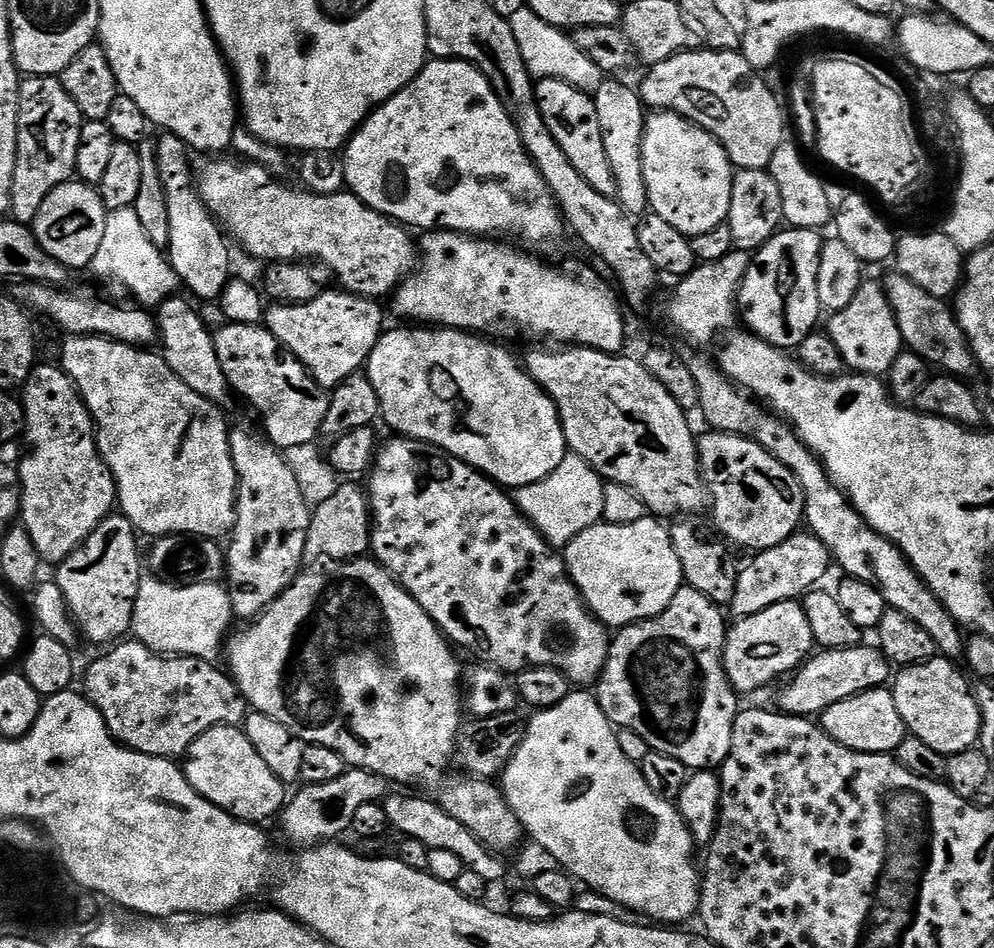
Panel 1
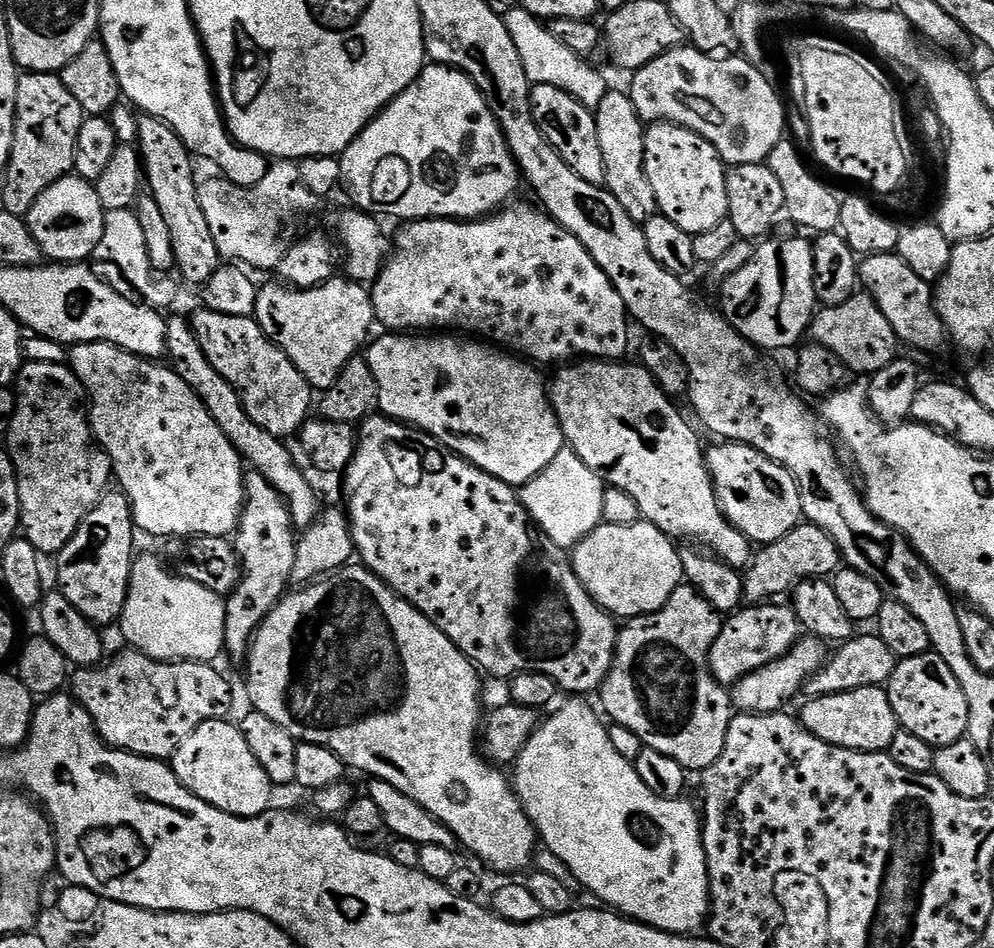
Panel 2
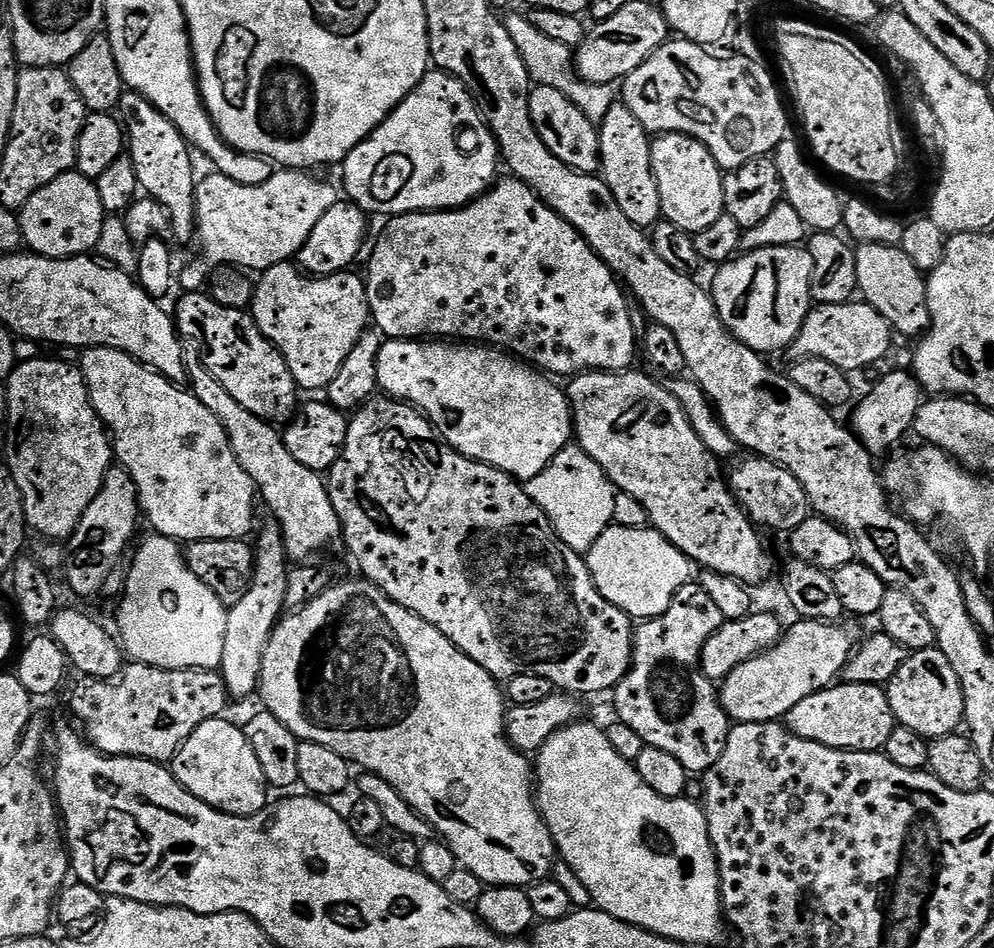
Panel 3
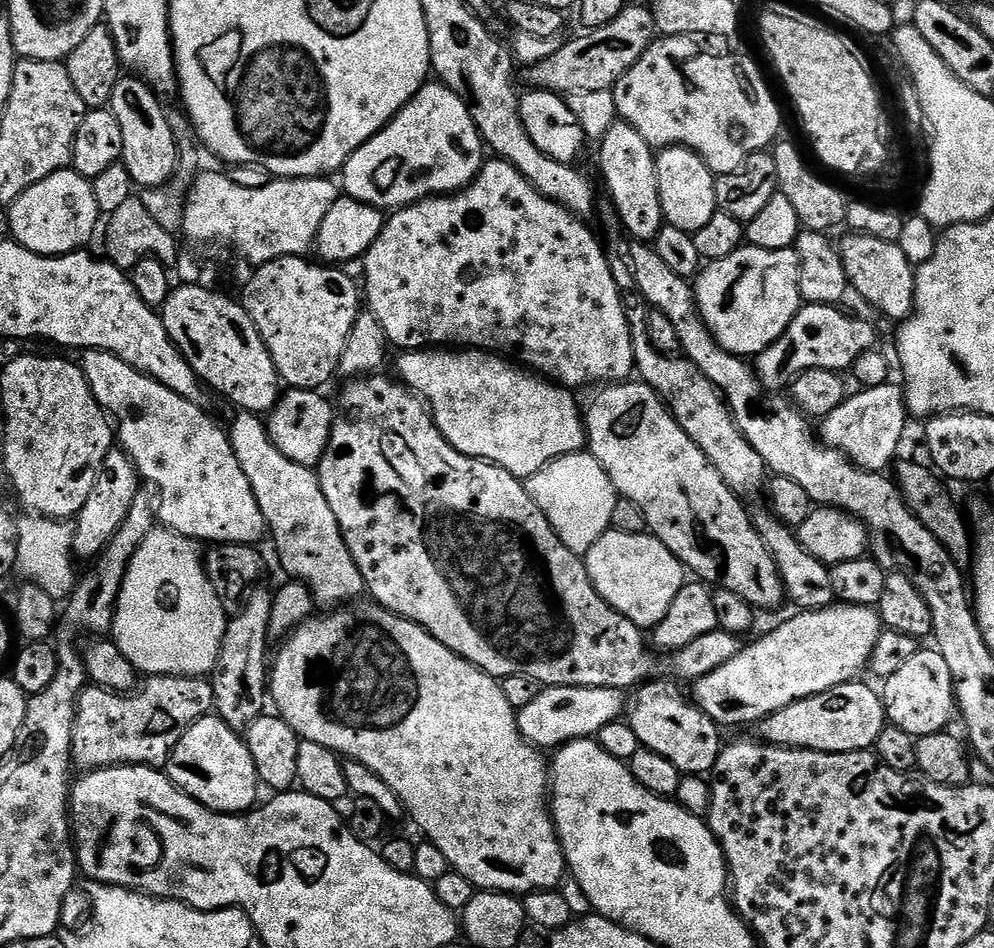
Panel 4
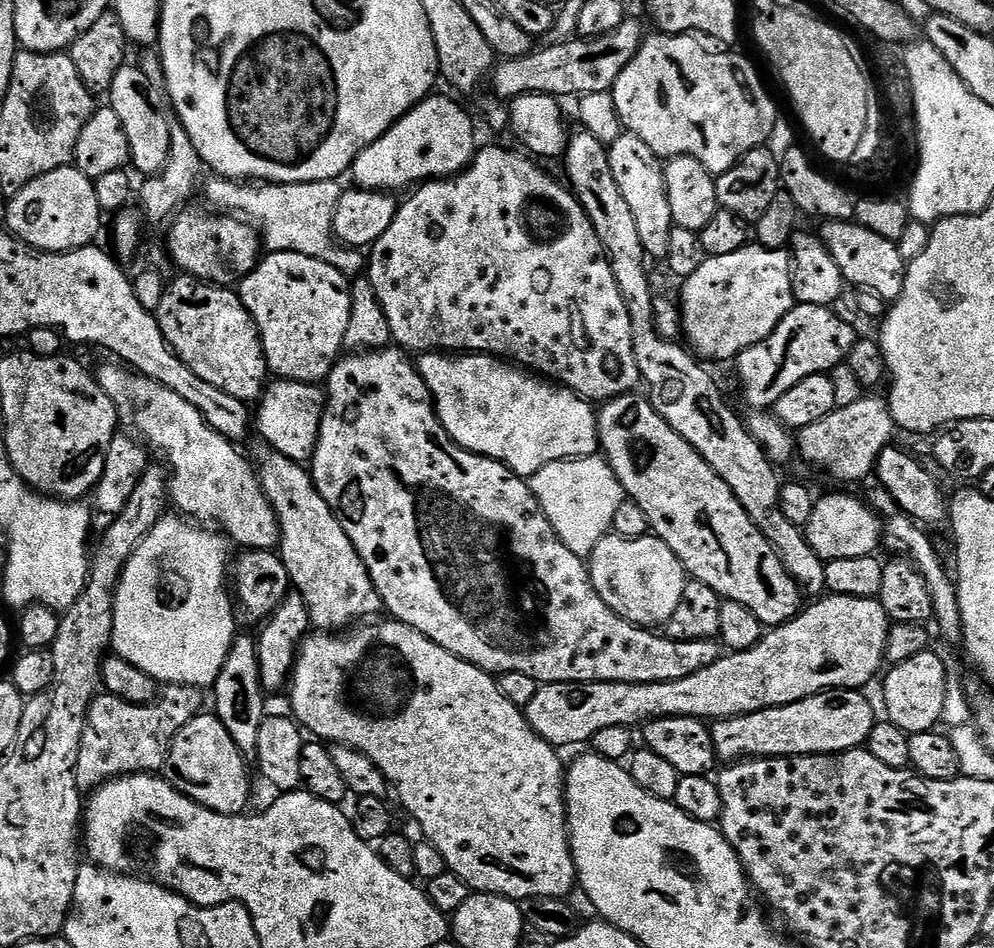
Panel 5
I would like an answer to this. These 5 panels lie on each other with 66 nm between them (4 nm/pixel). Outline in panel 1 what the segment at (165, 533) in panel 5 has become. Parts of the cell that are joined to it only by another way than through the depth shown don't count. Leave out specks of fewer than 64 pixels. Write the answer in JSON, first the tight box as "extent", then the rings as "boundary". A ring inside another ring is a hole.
{"extent":[131,578,234,660],"boundary":[[[160,578],[152,579],[156,580],[141,579],[132,615],[131,635],[153,652],[212,660],[225,643],[224,631],[228,623],[234,620],[229,593],[216,592],[220,591],[217,585],[207,582],[188,582],[181,586],[179,583],[163,584]]]}

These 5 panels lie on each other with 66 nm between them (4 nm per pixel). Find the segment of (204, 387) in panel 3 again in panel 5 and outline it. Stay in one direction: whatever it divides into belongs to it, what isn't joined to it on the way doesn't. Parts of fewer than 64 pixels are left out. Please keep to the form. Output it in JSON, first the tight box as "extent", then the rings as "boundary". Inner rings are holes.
{"extent":[258,450,382,630],"boundary":[[[268,450],[265,453],[258,463],[258,475],[262,490],[272,503],[280,523],[278,555],[286,566],[291,587],[306,602],[311,627],[316,630],[344,630],[365,618],[375,617],[372,615],[382,608],[378,590],[358,550],[354,550],[354,542],[350,542],[346,530],[342,530],[340,520],[332,513],[322,494],[318,494],[311,471],[303,463],[286,458],[281,452]]]}

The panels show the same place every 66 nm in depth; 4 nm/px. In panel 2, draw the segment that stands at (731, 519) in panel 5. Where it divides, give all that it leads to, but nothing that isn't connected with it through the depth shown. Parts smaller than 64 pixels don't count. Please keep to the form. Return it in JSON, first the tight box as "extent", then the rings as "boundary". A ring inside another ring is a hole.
{"extent":[550,358,750,569],"boundary":[[[580,358],[565,363],[552,384],[550,380],[552,409],[556,412],[560,429],[564,431],[567,447],[611,487],[626,490],[626,494],[638,502],[641,517],[673,541],[680,542],[685,536],[688,542],[707,550],[732,568],[747,569],[750,563],[750,542],[720,509],[716,487],[708,473],[706,448],[700,445],[696,437],[697,429],[688,425],[687,418],[672,405],[675,404],[673,397],[667,396],[657,386],[656,379],[644,367],[636,362],[624,363]]]}

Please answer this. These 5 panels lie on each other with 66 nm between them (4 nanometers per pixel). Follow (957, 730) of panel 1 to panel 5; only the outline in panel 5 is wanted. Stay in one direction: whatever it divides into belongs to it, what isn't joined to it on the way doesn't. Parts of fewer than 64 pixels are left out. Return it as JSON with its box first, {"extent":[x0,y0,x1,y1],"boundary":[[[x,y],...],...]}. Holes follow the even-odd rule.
{"extent":[883,650,948,732],"boundary":[[[935,650],[922,654],[914,654],[914,658],[906,658],[906,662],[893,664],[887,669],[888,677],[884,680],[884,712],[883,715],[891,724],[898,726],[903,732],[931,732],[937,727],[940,715],[944,712],[944,703],[948,700],[948,672],[944,669],[944,660]]]}

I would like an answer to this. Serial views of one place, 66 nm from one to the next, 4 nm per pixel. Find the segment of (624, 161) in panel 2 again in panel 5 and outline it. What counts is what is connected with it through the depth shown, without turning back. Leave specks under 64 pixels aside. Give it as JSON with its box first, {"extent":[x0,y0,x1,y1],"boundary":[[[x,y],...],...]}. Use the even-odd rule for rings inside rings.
{"extent":[608,131,674,261],"boundary":[[[625,131],[608,145],[608,157],[610,170],[614,173],[614,183],[618,185],[623,200],[630,205],[630,210],[634,213],[638,239],[642,241],[645,257],[653,261],[667,261],[666,249],[670,244],[670,230],[674,225],[670,214],[670,198],[666,198],[665,161],[656,156],[654,150],[650,150],[650,146],[642,142],[642,138],[630,131]]]}

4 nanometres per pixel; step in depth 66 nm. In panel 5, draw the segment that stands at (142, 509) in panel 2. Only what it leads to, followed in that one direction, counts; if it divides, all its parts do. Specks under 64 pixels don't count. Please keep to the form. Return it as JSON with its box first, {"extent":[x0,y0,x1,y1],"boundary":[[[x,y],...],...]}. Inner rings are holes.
{"extent":[95,363,280,552],"boundary":[[[111,363],[102,365],[98,370],[95,369],[96,381],[100,383],[102,390],[106,390],[106,398],[114,402],[119,427],[139,437],[153,453],[164,451],[163,459],[170,469],[168,495],[171,507],[181,517],[197,525],[211,526],[219,530],[233,545],[241,544],[239,546],[241,549],[257,552],[275,549],[280,543],[280,523],[276,511],[262,490],[257,469],[253,465],[252,468],[248,465],[247,458],[236,449],[239,447],[222,434],[215,432],[202,418],[202,414],[198,414],[198,410],[194,410],[194,406],[190,406],[186,398],[178,398],[174,390],[119,363]]]}

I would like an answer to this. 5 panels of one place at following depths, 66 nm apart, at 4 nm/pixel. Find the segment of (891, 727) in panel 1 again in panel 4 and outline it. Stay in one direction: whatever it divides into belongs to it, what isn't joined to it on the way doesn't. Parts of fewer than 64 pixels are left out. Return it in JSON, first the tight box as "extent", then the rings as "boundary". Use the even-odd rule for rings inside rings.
{"extent":[758,683,886,752],"boundary":[[[860,683],[839,684],[822,694],[795,700],[790,706],[770,714],[760,721],[758,725],[759,739],[765,744],[779,744],[782,748],[809,748],[815,752],[866,752],[875,749],[878,734],[882,734],[882,730],[886,726],[884,701],[877,689],[875,692],[870,685]]]}

